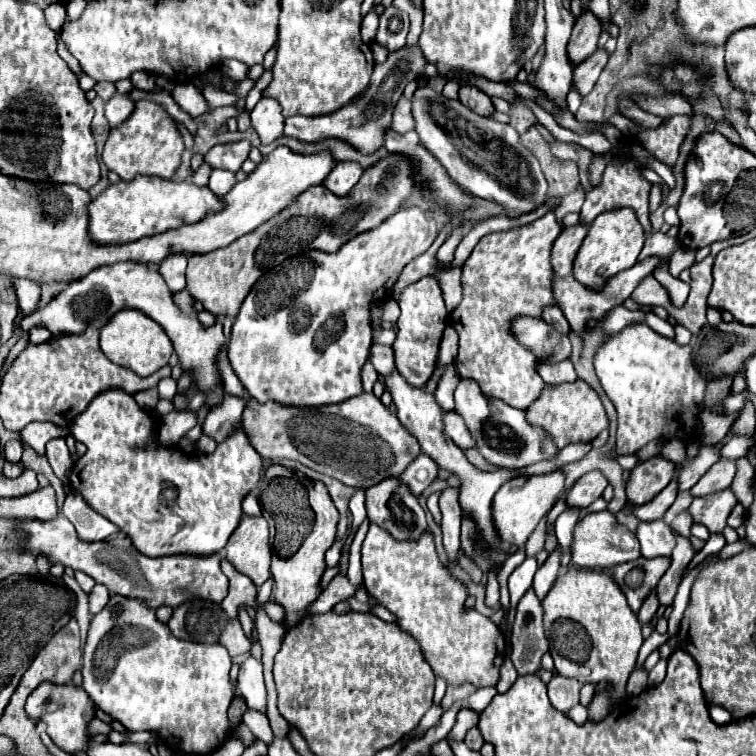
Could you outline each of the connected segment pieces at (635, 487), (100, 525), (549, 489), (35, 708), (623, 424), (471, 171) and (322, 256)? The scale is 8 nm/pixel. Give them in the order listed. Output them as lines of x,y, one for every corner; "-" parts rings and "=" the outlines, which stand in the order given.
653,456
647,462
637,464
627,482
627,500
631,504
645,504
653,500
671,482
675,468
675,462
663,456
=
67,494
65,504
61,508
61,514
69,518
69,522
75,526
79,540
83,542
97,542
109,538
113,532
117,532
117,526
113,526
107,518
97,514
89,504
81,498
81,494
=
555,470
549,474
541,474
541,476
519,476
507,484
503,484
501,490
493,498
493,520
501,534
503,544
525,548
527,538
537,528
539,520
543,520
551,512
551,508
555,506
557,496
563,492
563,488
565,488
563,470
=
39,684
25,702
25,712
31,720
45,722
47,734
61,750
69,754
87,750
87,724
93,718
93,702
83,688
73,684
=
629,324
621,332
607,336
605,342
595,352
595,370
601,386
609,400
615,404
619,426
617,426
617,452
635,454
651,440
687,440
697,426
699,410
705,406
705,378
697,372
691,362
691,348
679,346
675,340
657,336
647,324
=
431,88
413,94
415,130
427,150
445,166
447,174
467,192
501,202
507,216
521,216
547,200
547,182
537,158
519,142
513,126
479,116
459,100
447,100
=
417,206
403,208
369,232
361,232
345,242
335,254
309,250
285,260
277,270
265,272
247,294
239,314
233,322
231,340
227,346
231,366
241,384
257,402
275,400
279,404
295,406
323,406
339,404
363,392
361,368
369,358
371,348
371,300
385,302
397,276
419,254
435,242
439,234
437,220
431,210

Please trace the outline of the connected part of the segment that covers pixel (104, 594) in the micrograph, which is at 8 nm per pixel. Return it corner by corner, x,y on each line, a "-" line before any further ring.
95,584
93,590
91,590
91,594
89,594
89,610
91,610
91,616
97,614
105,606
107,600
109,600
107,586
105,584

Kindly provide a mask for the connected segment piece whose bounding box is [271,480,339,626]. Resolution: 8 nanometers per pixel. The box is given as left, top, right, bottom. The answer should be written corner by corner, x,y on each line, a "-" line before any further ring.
311,480
311,484
305,484
307,494
309,494
309,504
315,512
315,524
313,524
313,532
303,540
303,544
299,546
299,550
293,556
281,558
281,556
273,556
271,562
271,574
275,578
275,600
277,604
281,604
287,612
287,626
295,626
303,616
305,616
305,608
309,602
313,602
319,596
319,580
325,572
325,552
333,546
335,542
335,534
337,534
337,522
339,522
339,512
325,488
325,484
321,484
319,480

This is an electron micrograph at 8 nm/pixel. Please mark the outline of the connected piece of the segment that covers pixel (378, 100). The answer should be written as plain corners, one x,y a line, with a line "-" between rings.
417,44
415,46
405,46
401,52
389,52
383,66
375,68
375,72
371,76
371,82
369,82
369,88
361,96
357,96
355,100
351,100
349,104
329,115
288,117
284,123
283,134
285,136
295,136
295,138
305,140
305,142
315,142
315,140
321,140
321,138
335,136
335,138
347,140
357,150
361,150
365,154
371,154
371,152
375,152
377,148
383,146
383,134
391,124
391,112
393,112
397,100
401,98
403,88
407,86
407,82
417,80
419,74
425,70
425,66
427,66
427,60
425,60
425,56
421,56
421,48
417,48

